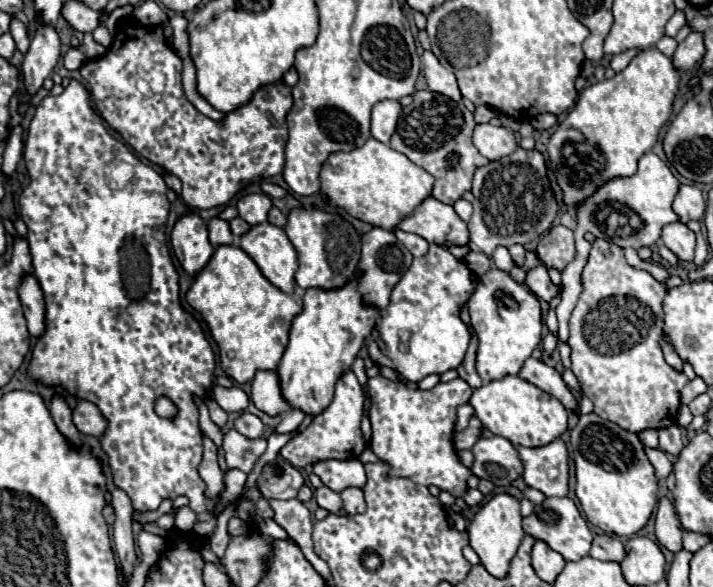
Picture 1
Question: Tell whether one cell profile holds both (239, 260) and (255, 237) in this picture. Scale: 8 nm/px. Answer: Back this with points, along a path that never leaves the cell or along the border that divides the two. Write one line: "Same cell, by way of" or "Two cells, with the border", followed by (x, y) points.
Two cells, with the border (237, 243), (256, 262), (262, 274), (276, 288), (286, 292), (286, 294), (294, 295)

